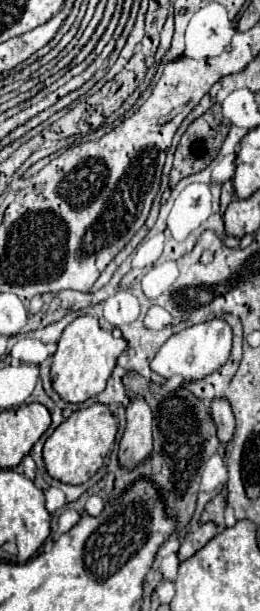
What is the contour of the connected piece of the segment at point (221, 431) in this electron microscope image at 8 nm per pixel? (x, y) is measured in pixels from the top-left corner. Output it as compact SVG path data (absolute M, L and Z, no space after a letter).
M214 400L212 402L212 416L218 430L218 440L222 448L228 446L232 434L234 434L234 414L230 410L230 404L226 400Z

